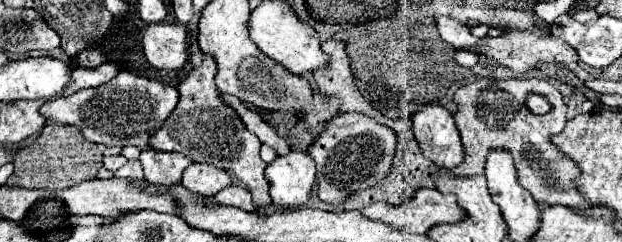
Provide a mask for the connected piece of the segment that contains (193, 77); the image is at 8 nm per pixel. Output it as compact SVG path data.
M203 55L201 65L195 67L187 75L187 79L177 87L181 95L179 105L175 107L175 113L171 113L171 119L163 123L163 129L155 133L155 137L151 137L151 147L159 151L179 151L187 155L191 161L211 163L227 171L251 191L257 213L265 213L267 207L271 205L271 197L267 193L269 183L263 177L267 163L259 157L261 141L253 133L247 133L247 127L237 115L237 111L221 99L221 93L215 87L215 75L217 75L215 57Z

